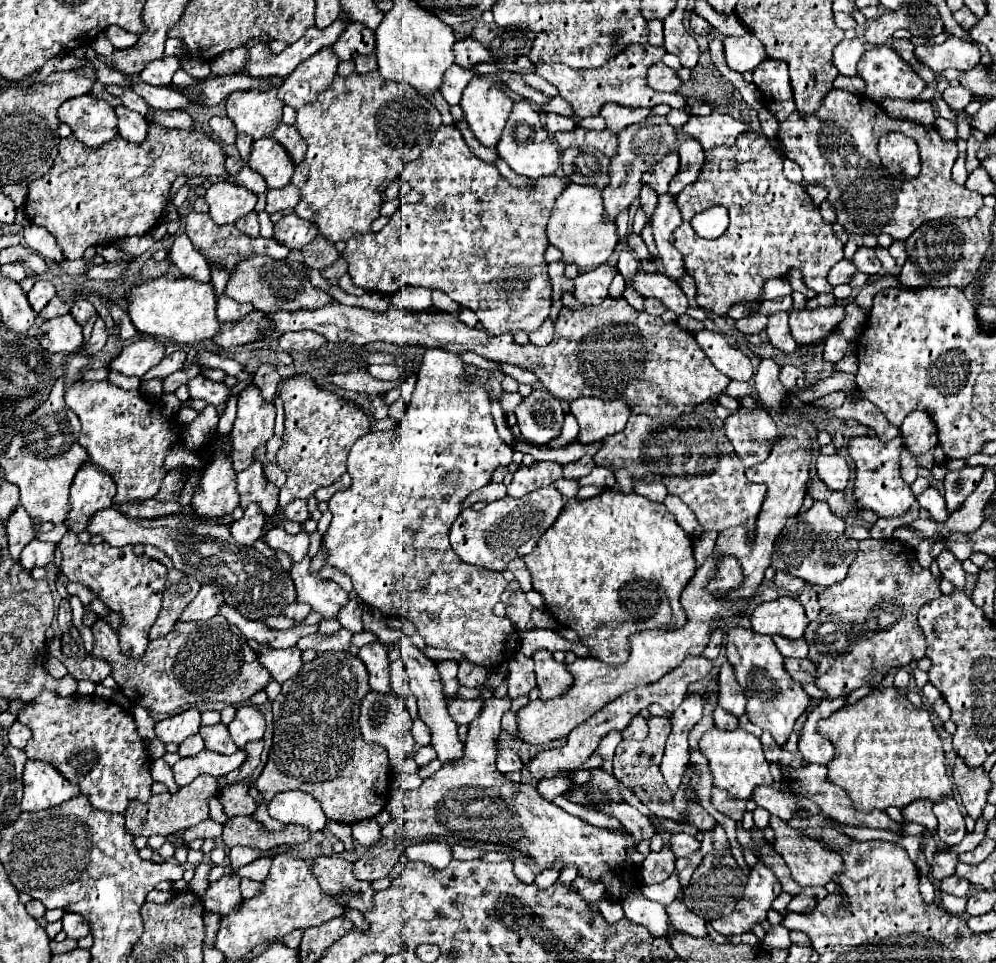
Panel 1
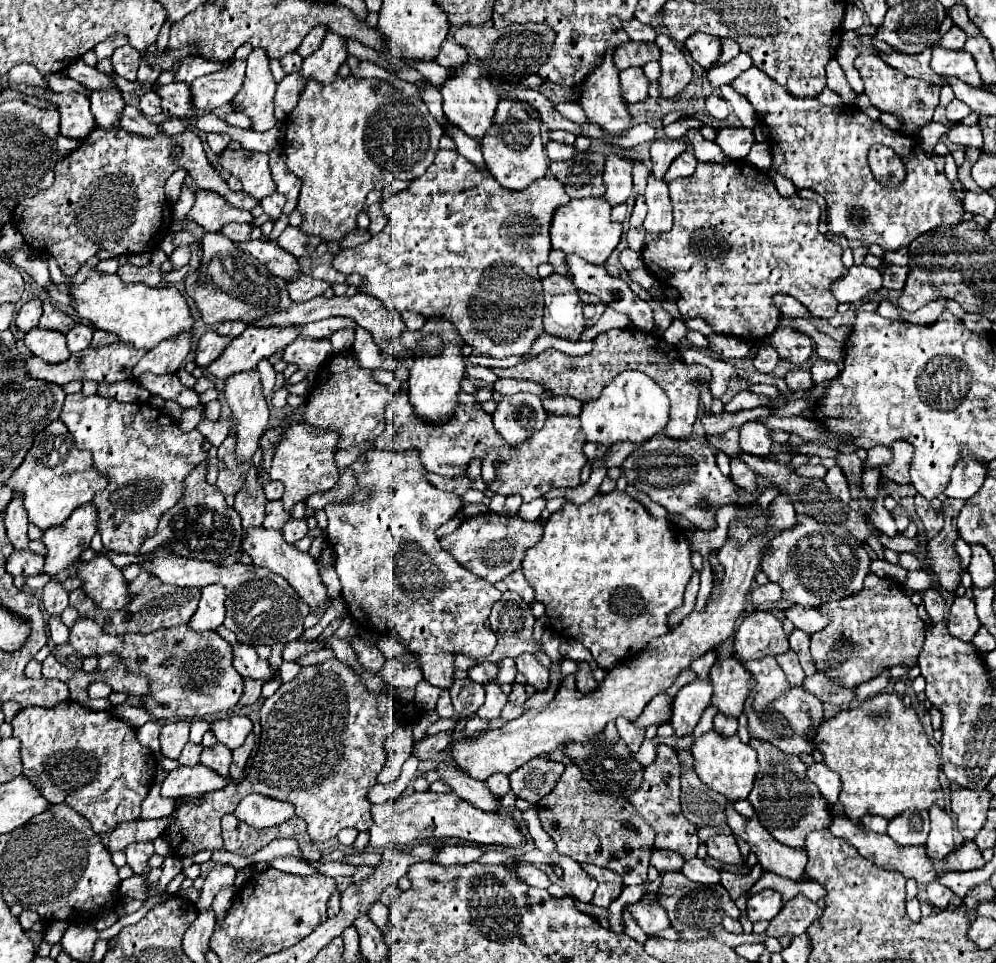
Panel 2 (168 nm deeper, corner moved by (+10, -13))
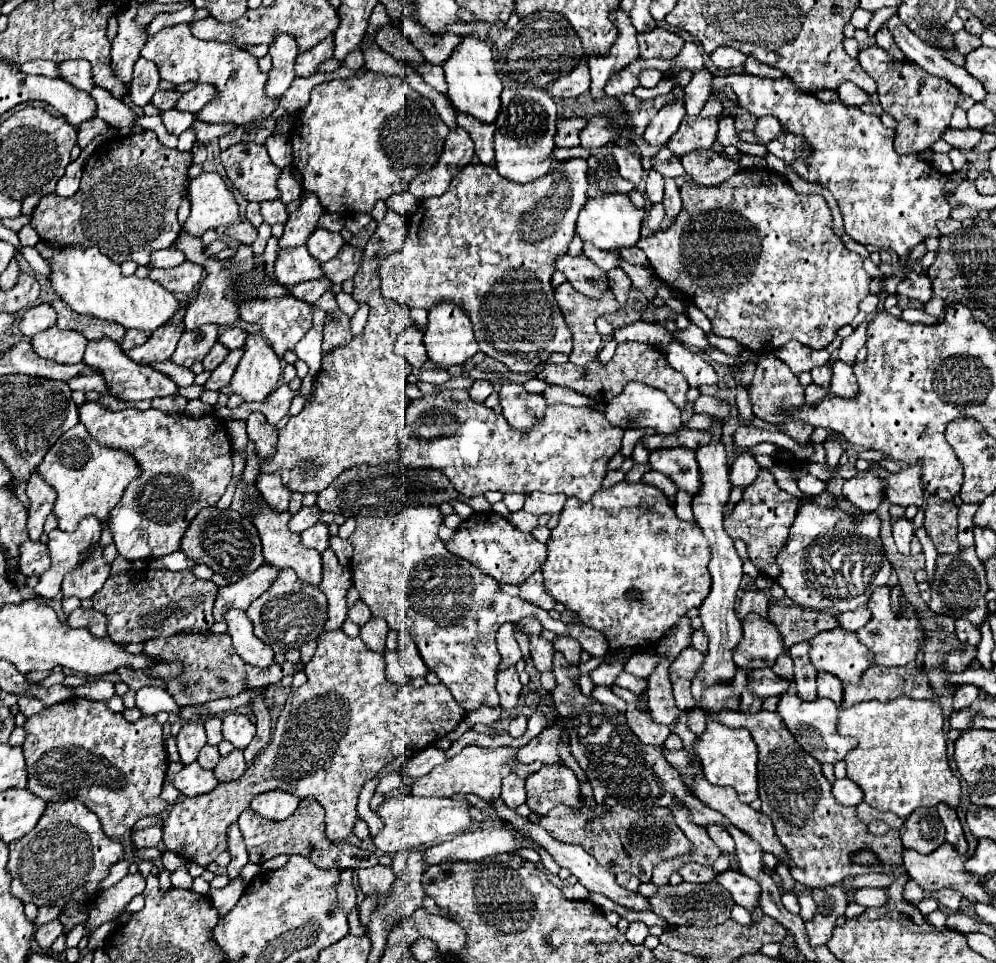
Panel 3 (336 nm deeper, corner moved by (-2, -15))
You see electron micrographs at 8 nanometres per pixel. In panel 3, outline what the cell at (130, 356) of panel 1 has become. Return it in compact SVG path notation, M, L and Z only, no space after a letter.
M205 324L201 328L195 328L193 332L183 332L177 350L171 356L171 362L175 362L177 366L191 368L195 362L201 362L207 356L207 352L217 342L217 336L219 336L217 324Z

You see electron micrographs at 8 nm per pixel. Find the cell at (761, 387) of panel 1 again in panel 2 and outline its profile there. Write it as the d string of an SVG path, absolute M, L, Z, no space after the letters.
M747 422L741 426L741 440L739 440L741 454L767 456L771 446L773 446L773 440L769 438L767 426L763 426L761 422Z

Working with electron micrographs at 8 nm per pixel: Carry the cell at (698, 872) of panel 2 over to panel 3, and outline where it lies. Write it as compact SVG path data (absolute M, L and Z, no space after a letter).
M725 870L715 876L715 882L719 882L731 896L735 898L735 904L745 906L747 910L753 910L759 904L759 884L747 876L743 876L737 870Z

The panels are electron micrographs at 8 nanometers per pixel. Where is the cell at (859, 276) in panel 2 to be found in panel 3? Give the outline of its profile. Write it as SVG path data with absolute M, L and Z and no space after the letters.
M729 74L729 76L716 76L712 81L714 92L720 92L723 88L733 88L733 92L739 98L741 108L749 110L755 118L765 118L765 116L775 116L781 120L783 128L791 134L797 134L805 138L809 144L809 156L797 158L791 162L791 168L805 178L807 182L815 182L825 186L833 198L837 200L841 212L843 212L843 224L845 224L845 234L849 234L855 242L863 246L871 246L873 250L893 250L897 252L898 261L904 265L904 269L895 275L883 276L879 278L881 282L881 296L895 294L899 282L910 274L925 274L919 264L907 264L907 252L923 242L927 236L939 236L937 222L939 220L949 220L951 218L951 204L949 198L945 196L945 186L955 180L955 172L943 174L935 170L931 164L925 164L917 154L907 154L901 156L893 150L893 138L895 130L889 130L883 126L879 116L875 114L865 114L855 106L845 106L841 102L821 102L813 94L801 92L787 76L783 78L763 78L763 76L751 76L751 74Z

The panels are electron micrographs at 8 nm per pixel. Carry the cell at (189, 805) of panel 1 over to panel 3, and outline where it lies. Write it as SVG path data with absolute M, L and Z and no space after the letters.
M151 826L151 828L145 828L141 832L135 832L133 834L133 844L137 848L145 848L145 846L157 846L161 842L161 836L163 836L163 828L161 826Z

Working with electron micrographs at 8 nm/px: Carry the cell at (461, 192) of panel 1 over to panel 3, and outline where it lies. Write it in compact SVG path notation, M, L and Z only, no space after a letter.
M571 158L559 164L559 174L551 172L529 184L509 184L501 180L493 166L467 164L449 190L439 198L423 200L419 210L407 220L405 244L399 252L381 258L379 276L383 296L409 308L431 310L441 302L453 302L469 314L479 350L503 362L511 372L531 372L551 352L571 352L571 332L557 306L551 276L557 256L567 252L575 236L575 220L587 202L587 162Z

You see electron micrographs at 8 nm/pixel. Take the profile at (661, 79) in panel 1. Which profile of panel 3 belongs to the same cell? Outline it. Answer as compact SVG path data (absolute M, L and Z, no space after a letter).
M635 60L633 64L629 64L625 70L621 70L617 76L613 76L609 80L609 84L605 86L607 96L623 96L623 94L631 94L637 86L639 86L639 72L645 68L655 68L651 62L661 62L661 60Z

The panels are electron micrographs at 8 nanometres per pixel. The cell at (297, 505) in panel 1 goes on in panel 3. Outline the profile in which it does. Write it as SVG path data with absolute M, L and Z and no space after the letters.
M317 522L313 528L307 528L305 532L301 532L303 546L315 548L319 552L323 552L329 546L327 540L329 540L329 530L327 530L327 524L323 524L323 522Z

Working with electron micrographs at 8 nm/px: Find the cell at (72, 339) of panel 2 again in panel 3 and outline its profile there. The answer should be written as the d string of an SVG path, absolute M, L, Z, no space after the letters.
M101 338L101 340L91 340L85 348L85 358L83 362L87 366L95 366L103 376L105 382L109 384L113 396L121 398L121 400L129 400L129 402L137 402L137 400L145 400L145 398L163 398L163 396L177 396L179 388L177 384L173 384L173 380L169 380L169 376L165 376L163 372L157 372L151 366L137 366L133 360L129 360L119 346L109 340L109 338Z

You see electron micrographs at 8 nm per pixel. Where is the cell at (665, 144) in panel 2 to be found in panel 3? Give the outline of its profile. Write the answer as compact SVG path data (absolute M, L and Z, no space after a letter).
M721 112L713 118L701 118L701 116L685 116L679 130L673 134L673 140L669 140L667 148L677 156L685 156L687 152L699 150L699 148L711 148L717 134L717 122L721 116L727 116L731 112Z

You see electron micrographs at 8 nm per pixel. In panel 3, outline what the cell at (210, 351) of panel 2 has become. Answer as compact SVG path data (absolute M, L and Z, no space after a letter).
M217 342L217 344L211 348L211 352L203 358L203 368L205 368L205 370L215 370L215 368L227 358L227 354L229 354L229 348L225 348L221 342Z

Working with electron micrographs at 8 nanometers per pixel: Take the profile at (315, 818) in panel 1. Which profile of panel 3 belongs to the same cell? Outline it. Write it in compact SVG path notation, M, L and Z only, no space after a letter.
M273 790L273 792L265 792L259 794L251 800L251 808L257 810L259 816L265 816L267 820L279 822L279 820L287 820L299 806L299 798L289 794L289 792L281 792L281 790Z

